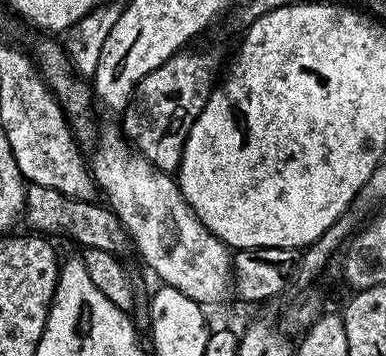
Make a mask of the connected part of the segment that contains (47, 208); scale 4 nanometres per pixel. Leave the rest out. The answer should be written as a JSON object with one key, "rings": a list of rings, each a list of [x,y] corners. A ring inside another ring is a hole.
{"rings":[[[28,184],[24,194],[23,219],[33,233],[68,232],[69,236],[80,243],[81,249],[93,248],[107,252],[123,253],[124,244],[129,243],[128,233],[124,231],[122,222],[111,208],[100,202],[87,200],[71,200],[58,190],[50,190],[46,186]],[[101,204],[101,205],[100,205]]]}

